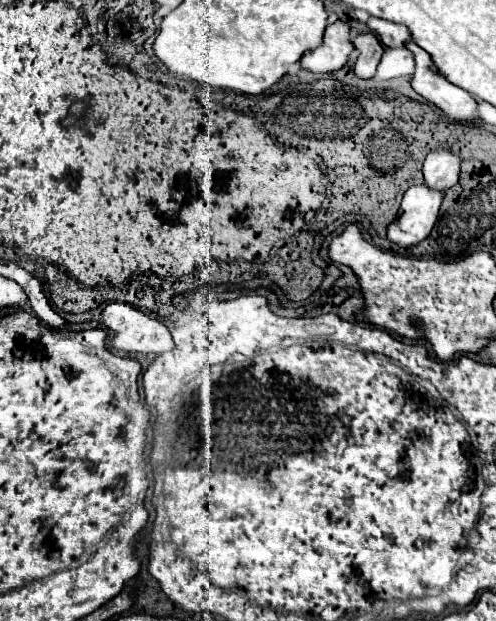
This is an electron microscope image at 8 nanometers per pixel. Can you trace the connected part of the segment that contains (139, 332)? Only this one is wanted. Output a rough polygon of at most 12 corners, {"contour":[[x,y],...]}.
{"contour":[[109,304],[101,322],[121,352],[175,348],[165,324],[129,304]]}

